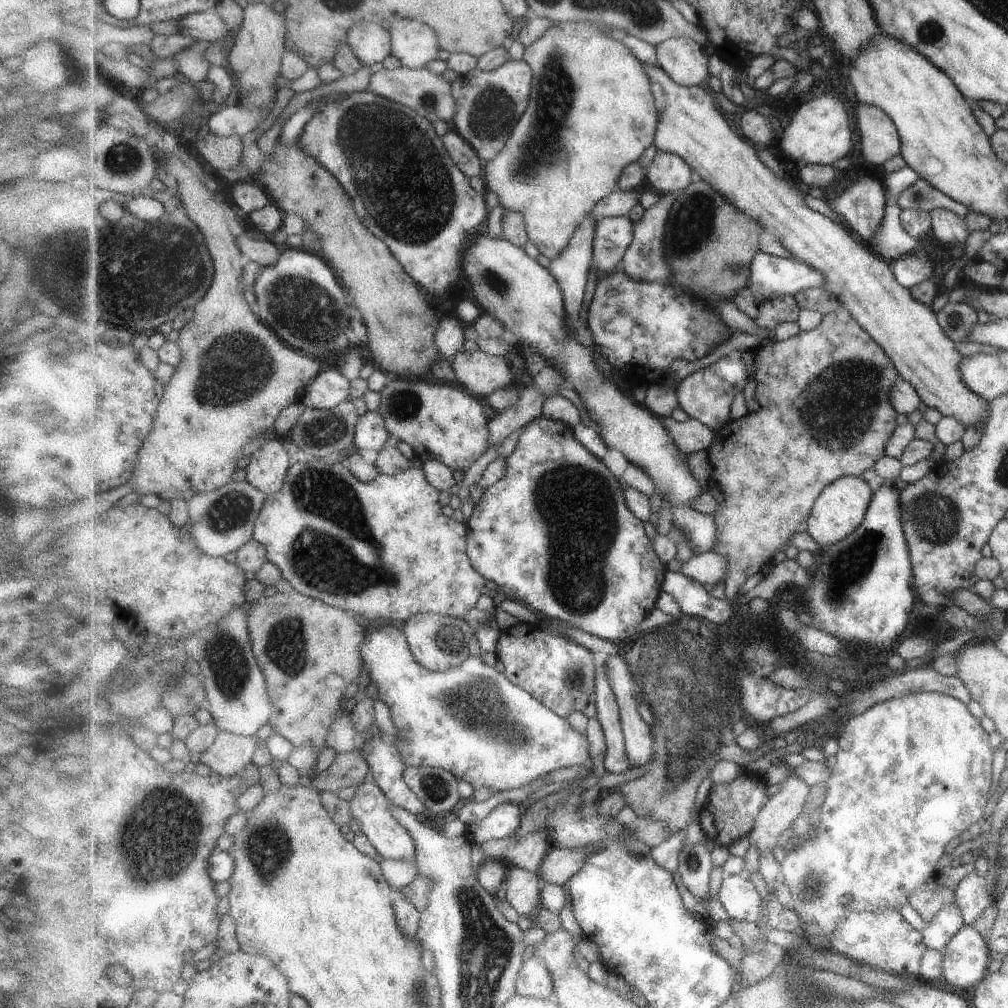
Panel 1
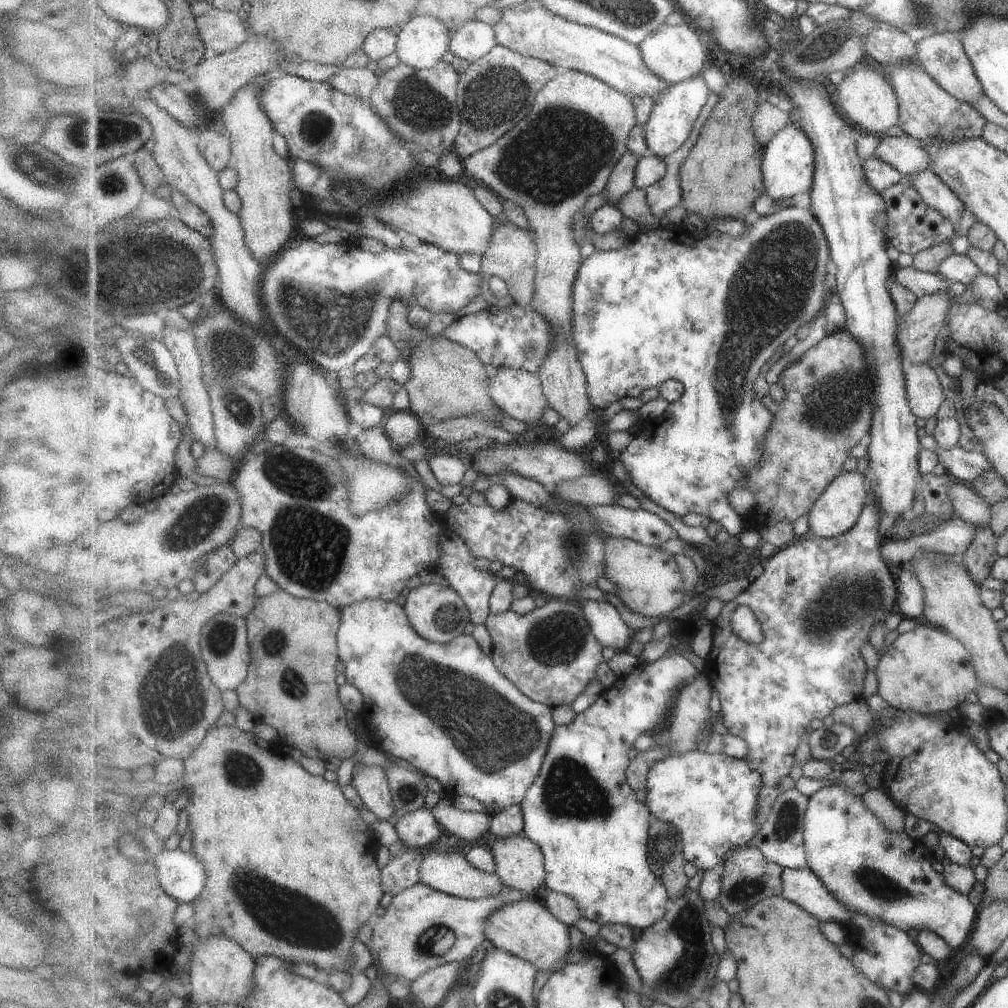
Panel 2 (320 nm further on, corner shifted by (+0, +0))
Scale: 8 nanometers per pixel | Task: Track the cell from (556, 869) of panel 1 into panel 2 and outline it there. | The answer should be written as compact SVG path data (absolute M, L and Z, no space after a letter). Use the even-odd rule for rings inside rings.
M421 881L392 897L383 915L378 917L377 922L372 926L372 935L367 948L371 952L372 959L376 960L376 968L382 968L382 972L391 974L394 981L412 983L427 971L441 965L474 959L481 953L479 944L485 940L484 926L487 925L488 918L503 905L519 901L525 896L527 895L524 892L506 886L506 889L498 895L482 899L466 899L439 892Z

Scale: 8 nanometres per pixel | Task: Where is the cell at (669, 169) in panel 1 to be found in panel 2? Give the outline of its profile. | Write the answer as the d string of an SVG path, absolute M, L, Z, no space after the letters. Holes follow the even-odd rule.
M702 75L678 82L668 88L668 91L656 102L651 117L645 126L646 139L653 155L665 159L675 150L679 150L690 139L695 130L695 123L704 111L705 104L709 102L711 93L713 92L707 88Z

